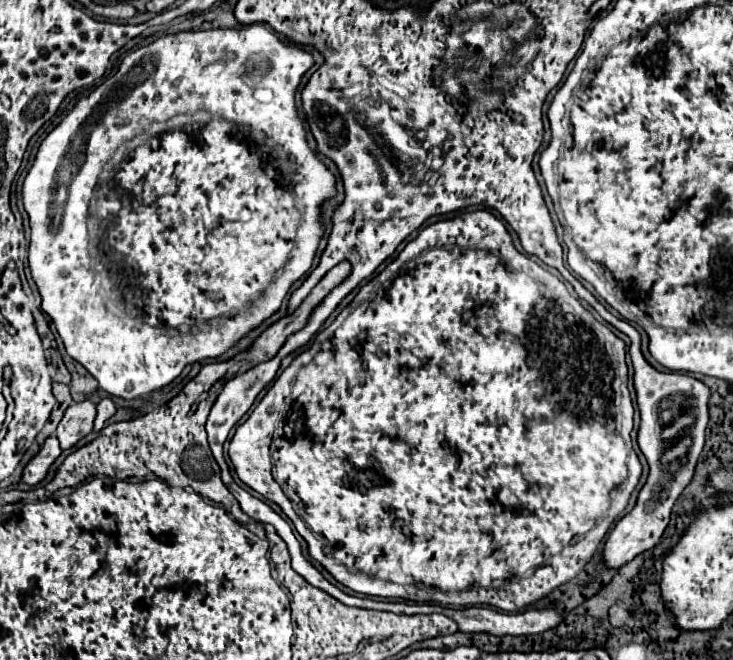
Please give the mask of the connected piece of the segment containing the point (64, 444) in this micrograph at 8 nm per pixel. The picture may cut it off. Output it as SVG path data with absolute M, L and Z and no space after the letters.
M91 401L73 403L65 411L57 427L57 439L61 443L61 449L71 449L85 435L89 435L93 429L93 419L95 419L95 405Z

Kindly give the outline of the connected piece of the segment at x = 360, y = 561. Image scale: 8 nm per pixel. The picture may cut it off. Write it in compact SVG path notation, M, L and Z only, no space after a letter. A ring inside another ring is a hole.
M489 211L461 213L451 219L443 219L443 221L437 221L433 225L425 227L417 235L417 239L407 243L407 247L397 255L395 261L391 261L373 281L367 283L367 293L371 293L371 297L363 297L363 301L359 301L355 305L356 308L347 317L341 317L335 325L321 331L315 337L311 349L303 351L299 357L293 359L293 363L281 373L281 377L273 383L273 387L267 391L267 395L261 399L261 403L253 409L249 419L237 427L237 431L229 443L229 451L227 451L237 477L247 487L261 493L265 499L277 503L283 509L283 513L293 521L297 533L307 541L309 555L315 561L319 561L337 579L337 583L345 585L347 589L355 591L355 593L369 595L369 597L383 597L383 599L405 599L405 601L411 599L415 603L439 603L439 605L457 605L457 607L491 605L491 607L497 607L503 611L523 611L523 609L535 605L539 599L545 599L553 589L571 581L573 577L577 577L579 571L583 571L585 563L599 551L603 537L611 527L611 521L615 523L615 519L625 511L629 497L641 477L641 463L631 447L631 437L629 437L629 433L633 429L633 403L631 403L631 397L627 391L625 343L617 335L613 335L605 323L599 323L575 297L571 297L567 287L557 277L547 273L533 259L521 255L513 247L511 235L507 233L503 221L499 221ZM549 397L551 397L551 419L547 415L547 409L543 409L543 401L549 401Z

